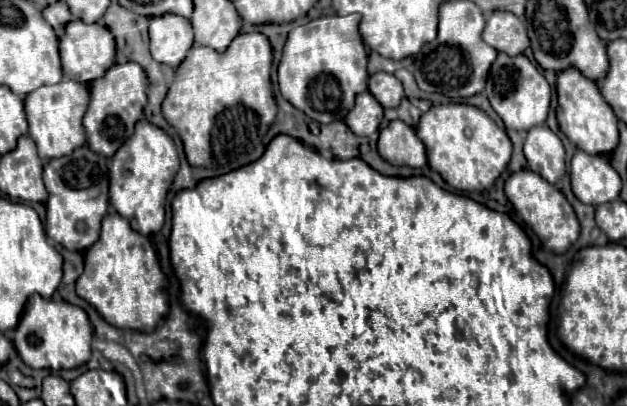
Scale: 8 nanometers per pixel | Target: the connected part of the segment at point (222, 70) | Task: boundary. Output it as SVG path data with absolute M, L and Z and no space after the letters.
M240 33L224 53L202 45L190 47L164 99L164 117L178 129L192 167L212 169L216 177L264 153L264 139L276 117L270 67L272 47L262 33Z

